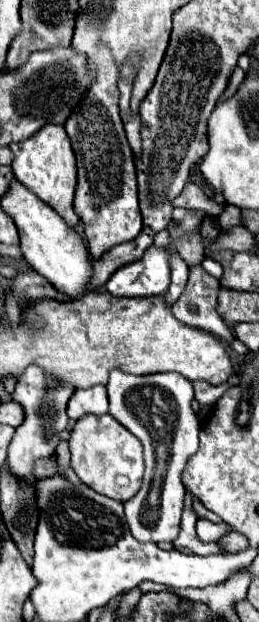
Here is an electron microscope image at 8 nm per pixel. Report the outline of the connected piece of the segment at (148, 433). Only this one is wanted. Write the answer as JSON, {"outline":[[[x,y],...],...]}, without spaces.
{"outline":[[[112,370],[106,388],[110,414],[144,446],[144,484],[138,494],[124,504],[130,532],[140,542],[174,542],[180,532],[186,494],[180,476],[190,454],[198,450],[200,420],[190,406],[194,400],[192,382],[176,372],[130,376],[120,370]]]}

